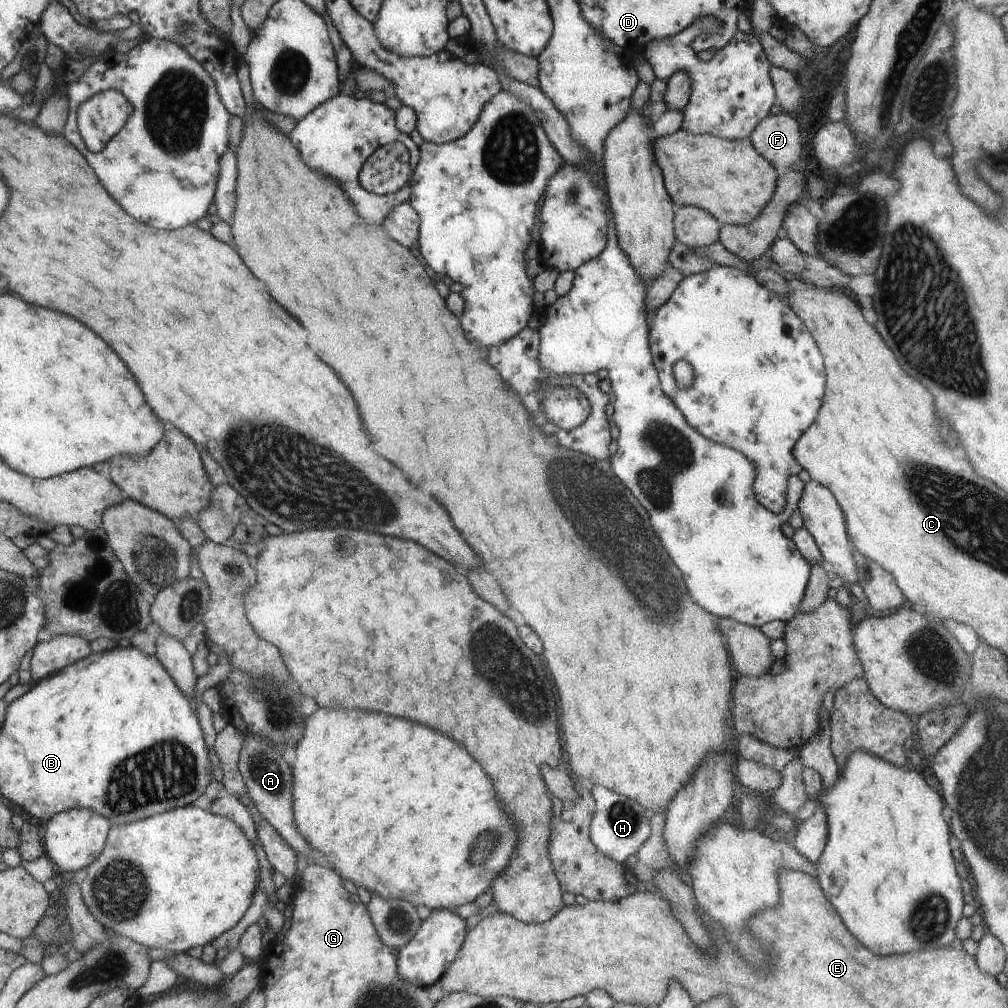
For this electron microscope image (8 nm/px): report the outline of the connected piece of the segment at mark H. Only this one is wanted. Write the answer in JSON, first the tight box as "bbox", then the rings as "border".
{"bbox":[590,785,652,864],"border":[[[591,785],[590,790],[595,800],[595,815],[592,817],[590,827],[592,842],[604,856],[617,863],[628,864],[628,857],[637,853],[652,834],[650,816],[641,804],[620,793],[612,792],[600,785]]]}

